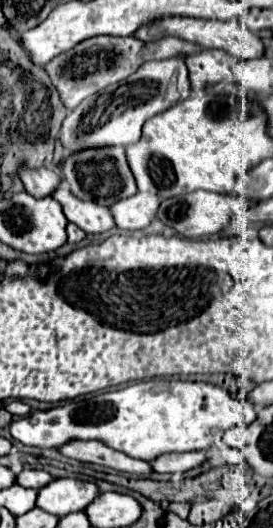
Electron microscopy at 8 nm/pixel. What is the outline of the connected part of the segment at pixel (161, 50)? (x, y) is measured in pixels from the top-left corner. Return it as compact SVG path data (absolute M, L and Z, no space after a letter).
M97 35L97 37L89 37L81 43L77 43L73 49L57 55L55 59L51 59L45 65L45 71L53 83L53 87L59 91L61 95L61 103L73 111L85 97L105 89L107 85L113 85L129 75L133 75L145 61L153 61L153 59L171 59L171 57L179 57L179 55L193 55L201 51L199 45L189 43L185 39L179 37L161 37L157 41L141 41L135 35L129 37L113 37L113 35Z

